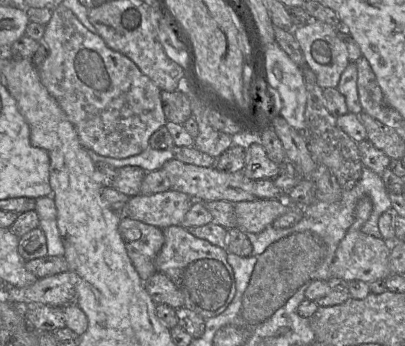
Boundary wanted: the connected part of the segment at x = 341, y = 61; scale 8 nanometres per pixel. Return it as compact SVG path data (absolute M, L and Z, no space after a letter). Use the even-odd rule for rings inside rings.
M312 20L305 26L294 28L293 35L300 45L306 65L316 75L318 85L322 89L337 88L341 75L350 62L346 43L337 28L320 20Z

